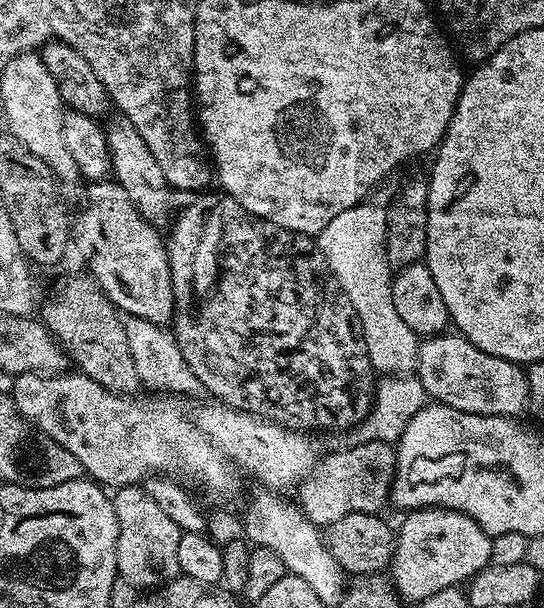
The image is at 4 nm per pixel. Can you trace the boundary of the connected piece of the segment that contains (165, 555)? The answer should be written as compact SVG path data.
M143 485L122 486L111 495L118 516L118 564L116 573L138 588L159 588L181 577L178 540L181 528L147 495Z

